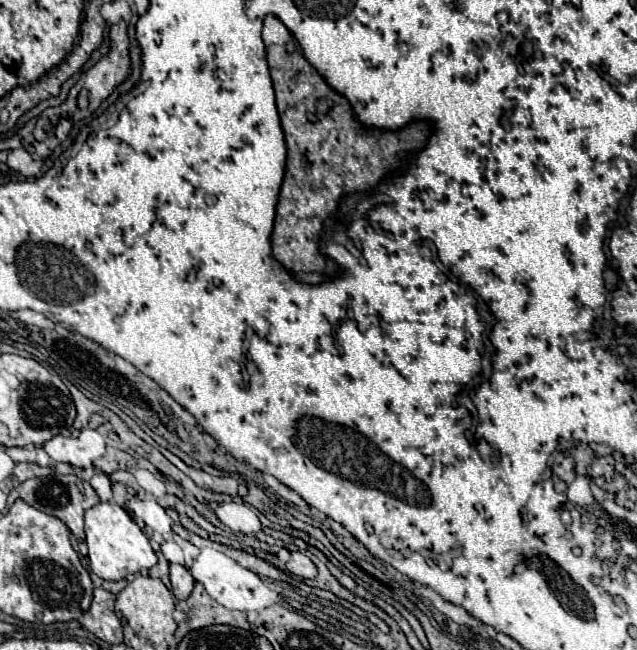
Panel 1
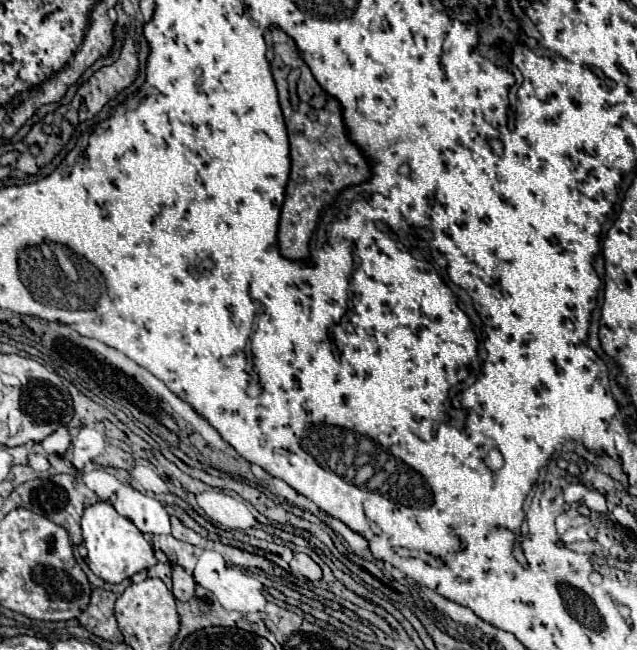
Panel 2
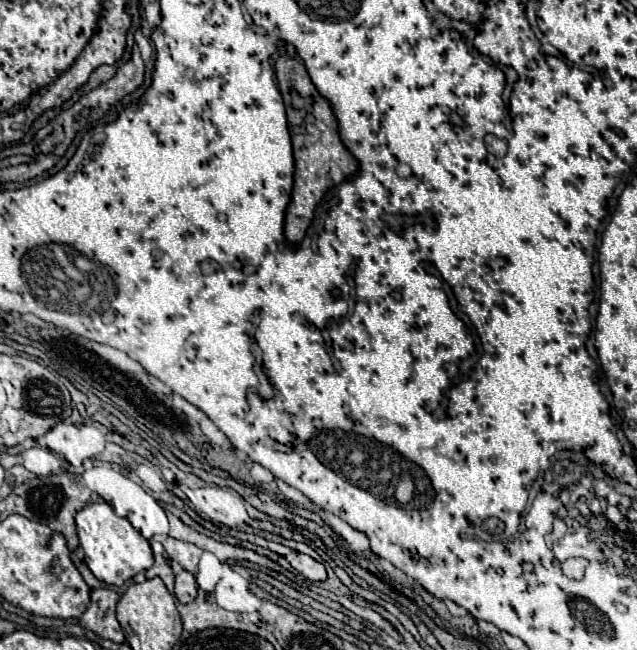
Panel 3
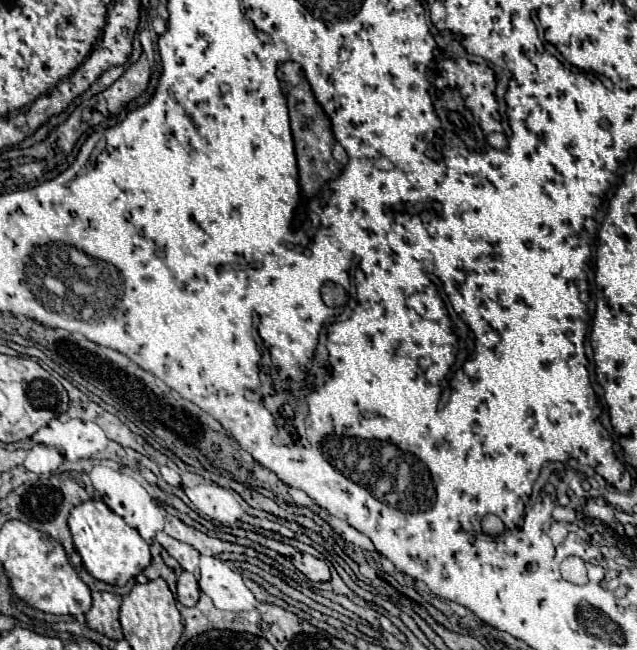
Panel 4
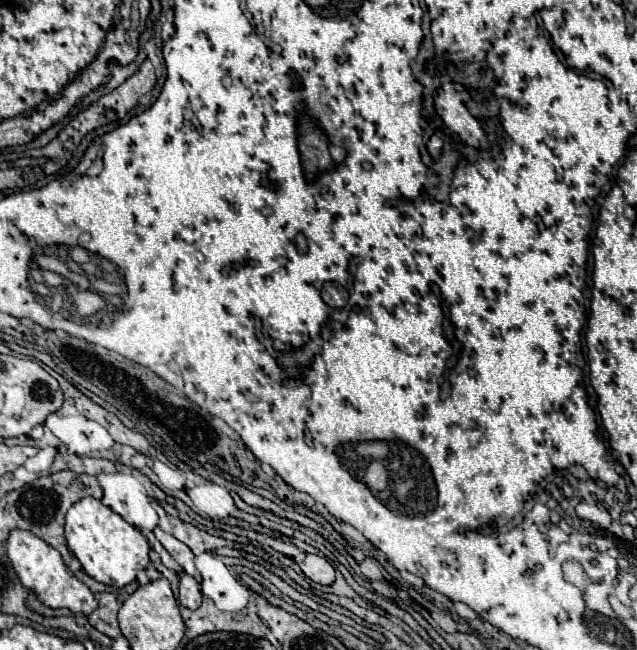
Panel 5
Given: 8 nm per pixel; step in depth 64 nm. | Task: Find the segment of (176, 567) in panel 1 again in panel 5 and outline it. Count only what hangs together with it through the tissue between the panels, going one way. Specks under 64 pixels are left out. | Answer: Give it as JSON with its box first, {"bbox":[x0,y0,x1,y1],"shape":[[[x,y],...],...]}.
{"bbox":[180,574,202,610],"shape":[[[182,574],[180,576],[180,604],[190,608],[190,610],[196,610],[202,602],[202,592],[200,592],[200,584],[188,576],[188,574]]]}

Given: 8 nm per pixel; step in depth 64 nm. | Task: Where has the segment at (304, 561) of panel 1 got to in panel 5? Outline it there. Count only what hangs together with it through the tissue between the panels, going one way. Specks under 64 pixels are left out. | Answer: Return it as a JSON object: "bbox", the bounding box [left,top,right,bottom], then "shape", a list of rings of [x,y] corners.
{"bbox":[290,552,334,584],"shape":[[[292,552],[290,556],[296,560],[300,570],[312,582],[318,582],[318,584],[332,584],[334,582],[334,568],[330,566],[330,562],[326,558],[306,554],[306,552]]]}

